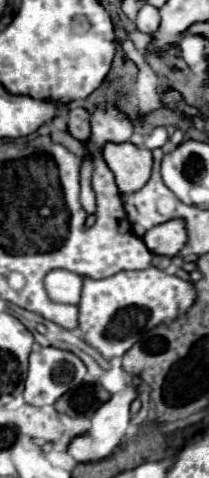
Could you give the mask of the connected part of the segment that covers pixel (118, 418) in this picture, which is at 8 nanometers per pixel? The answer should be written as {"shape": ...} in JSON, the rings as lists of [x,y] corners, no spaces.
{"shape":[[[130,385],[124,393],[114,395],[108,403],[104,403],[92,417],[92,427],[70,439],[68,453],[78,461],[94,461],[112,455],[118,447],[122,435],[130,425],[130,403],[138,397],[138,389]]]}

